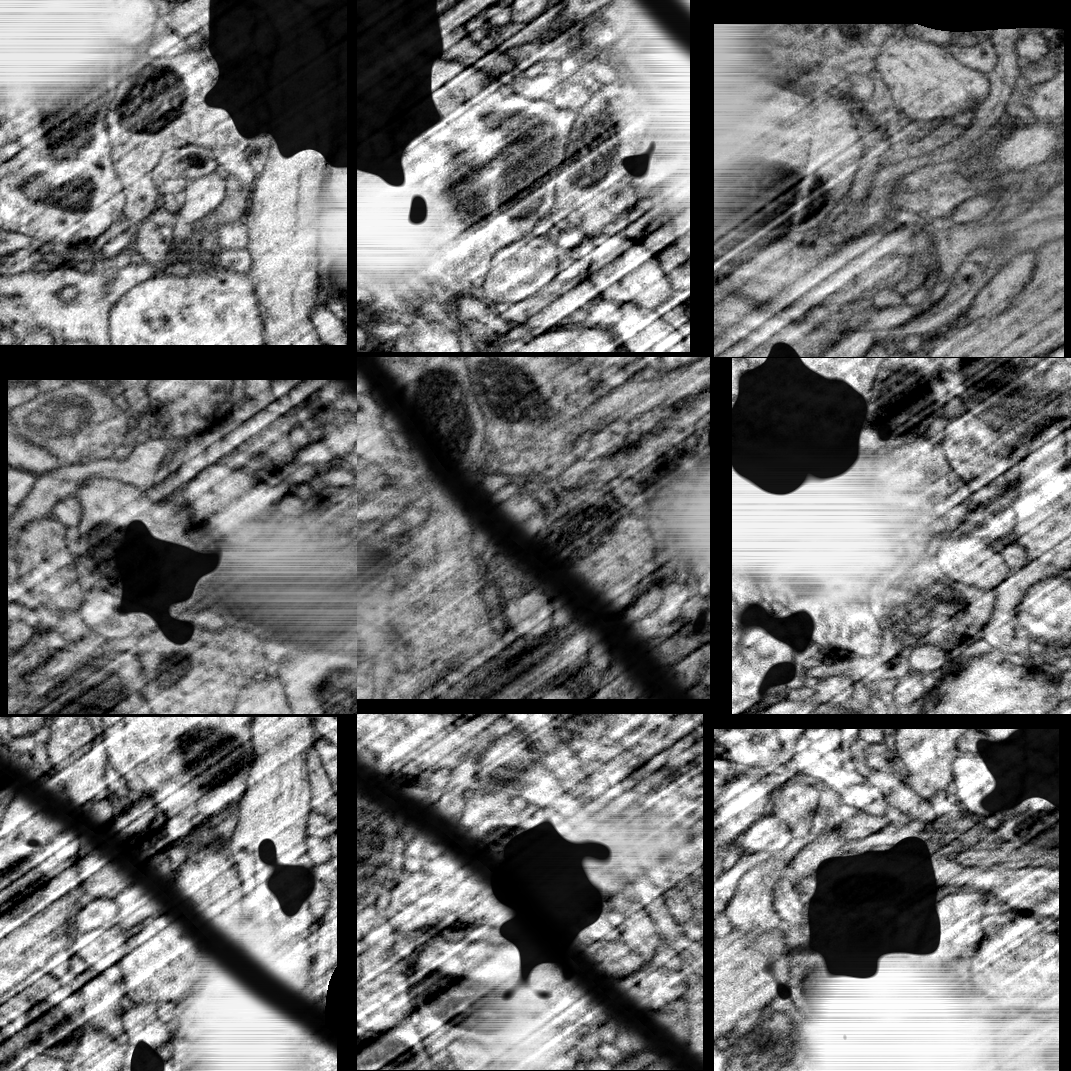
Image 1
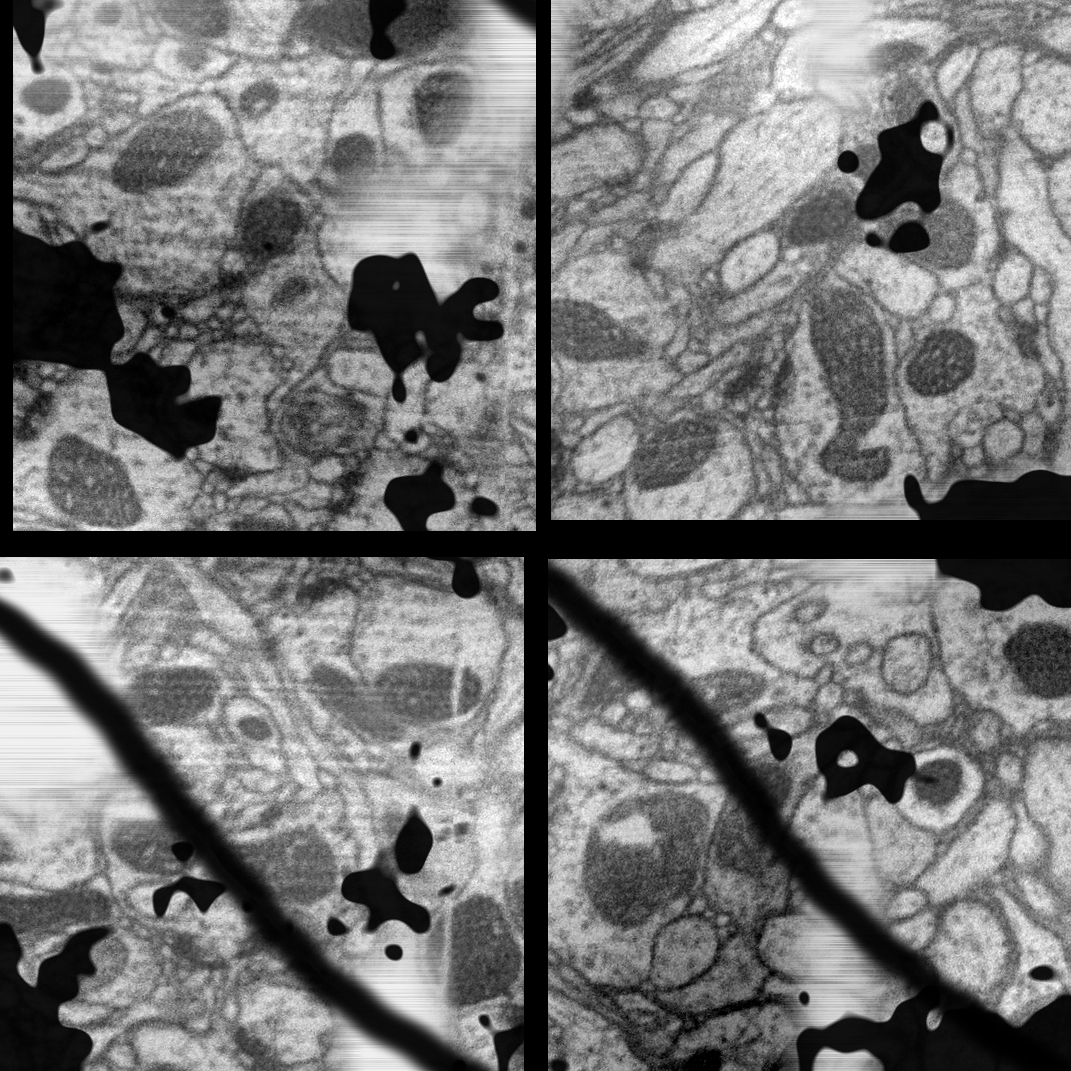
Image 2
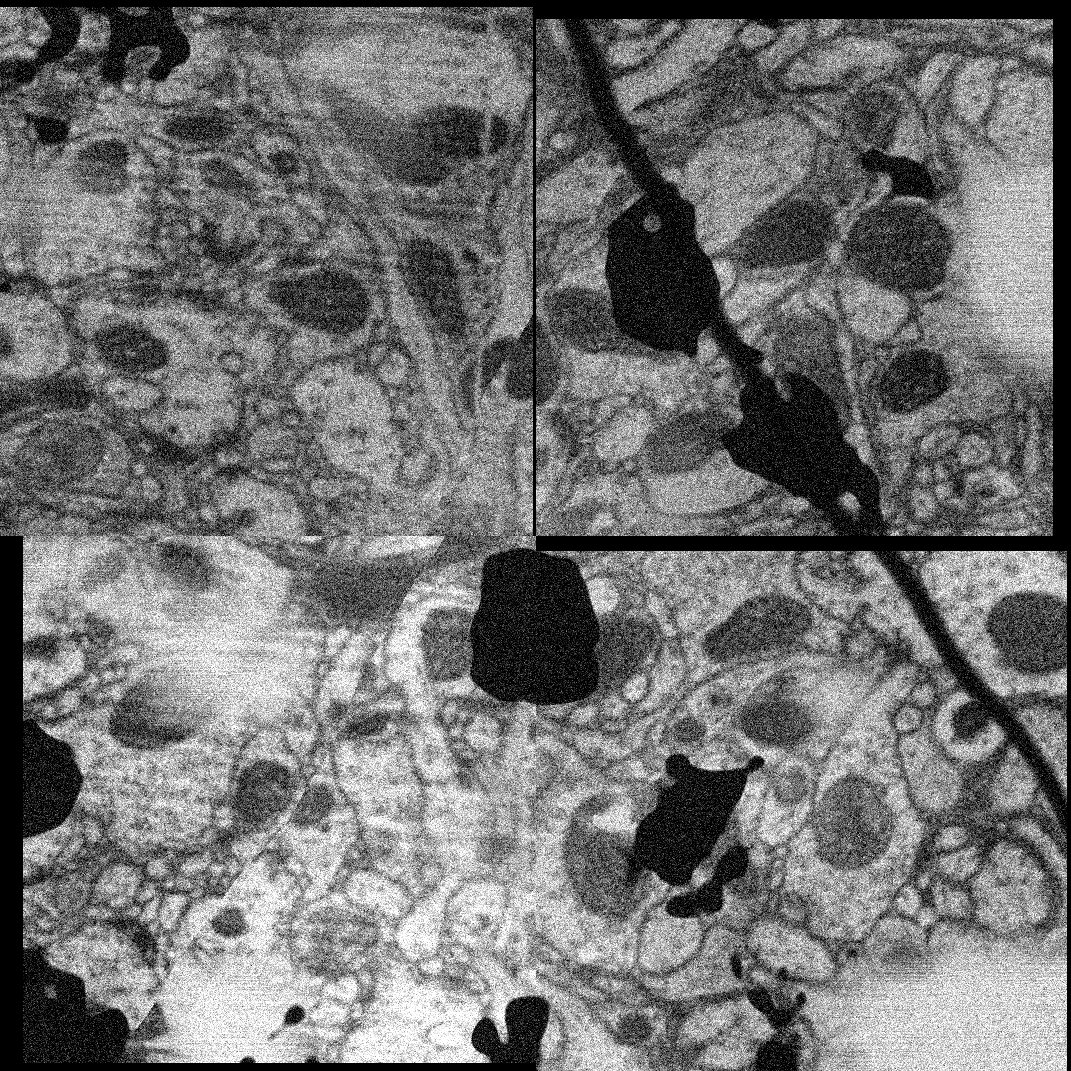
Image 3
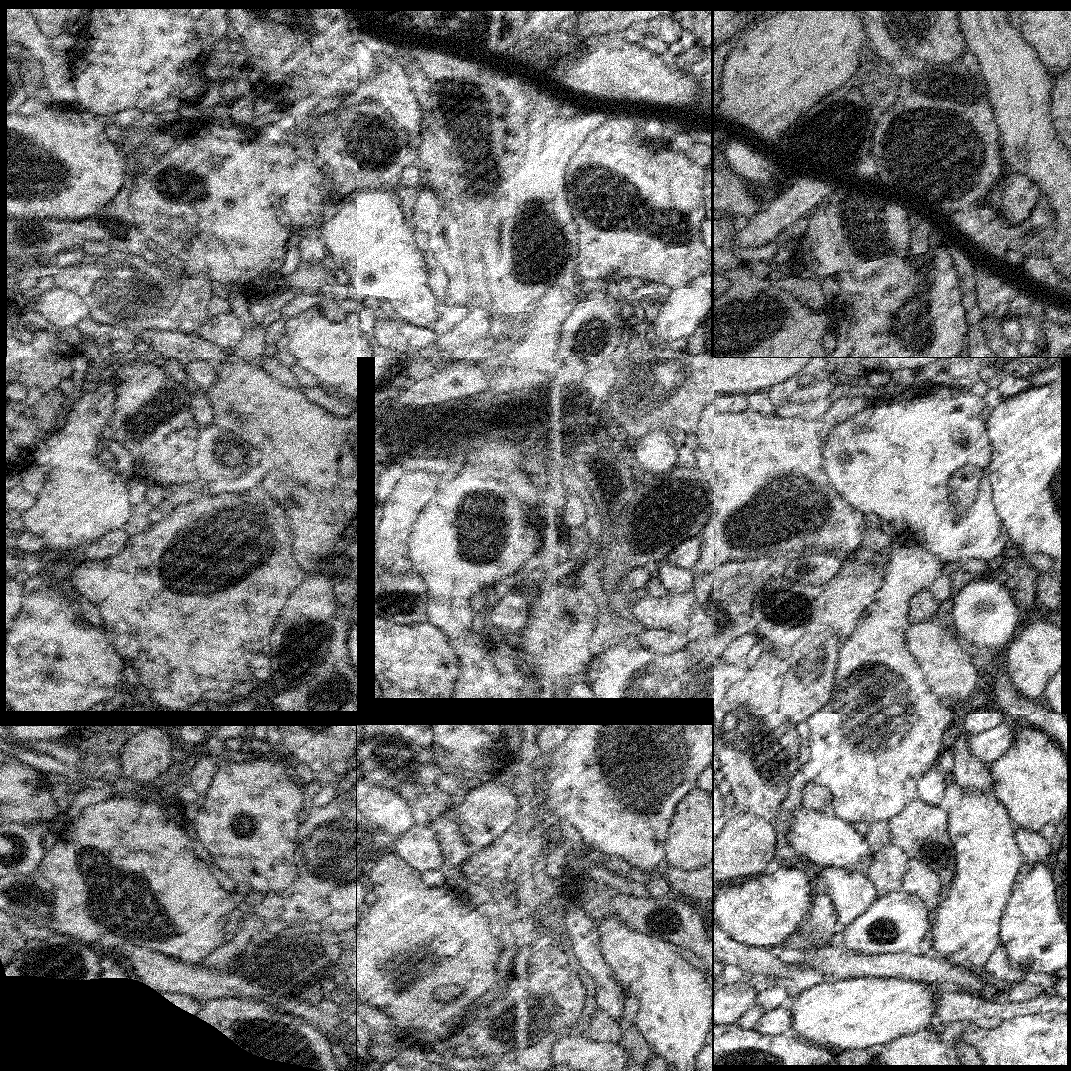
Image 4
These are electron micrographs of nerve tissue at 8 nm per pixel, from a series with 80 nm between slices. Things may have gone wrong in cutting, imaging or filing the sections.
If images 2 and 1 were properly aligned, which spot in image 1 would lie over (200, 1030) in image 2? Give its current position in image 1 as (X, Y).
(154, 500)

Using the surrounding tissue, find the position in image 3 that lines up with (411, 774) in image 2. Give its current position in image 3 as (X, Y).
(440, 215)

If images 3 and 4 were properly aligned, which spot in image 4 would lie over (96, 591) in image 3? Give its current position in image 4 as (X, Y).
(146, 433)

